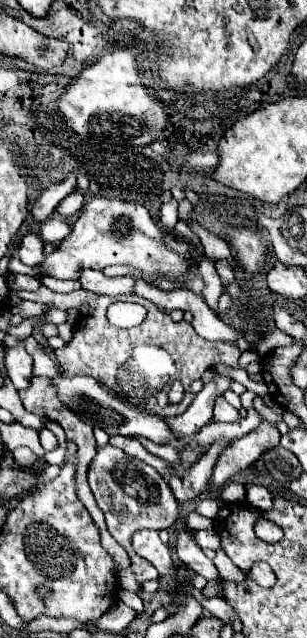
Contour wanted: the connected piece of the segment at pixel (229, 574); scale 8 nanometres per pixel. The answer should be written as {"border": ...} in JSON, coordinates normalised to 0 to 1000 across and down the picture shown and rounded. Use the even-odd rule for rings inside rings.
{"border":[[[726,861],[707,864],[694,882],[700,882],[707,895],[713,895],[713,908],[733,908],[733,911],[798,911],[798,908],[805,908],[805,898],[792,898],[772,886],[759,886],[759,882],[739,876],[739,870],[733,870]]]}

